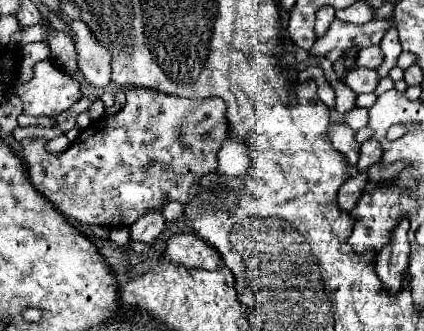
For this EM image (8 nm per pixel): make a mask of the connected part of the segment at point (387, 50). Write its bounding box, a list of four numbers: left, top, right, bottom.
[376,17,402,77]

